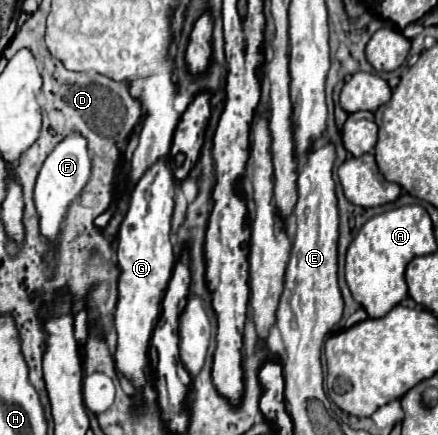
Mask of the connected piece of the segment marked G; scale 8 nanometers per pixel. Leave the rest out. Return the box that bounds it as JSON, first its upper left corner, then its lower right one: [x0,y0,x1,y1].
[115,158,175,396]

